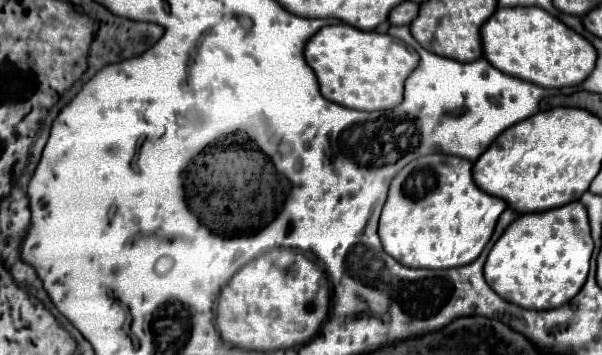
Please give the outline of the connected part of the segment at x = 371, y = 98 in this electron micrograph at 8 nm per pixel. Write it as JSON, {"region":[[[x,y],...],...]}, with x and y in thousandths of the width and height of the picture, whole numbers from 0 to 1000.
{"region":[[[578,68],[532,79],[512,113],[505,163],[522,197],[532,259],[542,282],[608,315],[661,299],[671,265],[671,225],[698,175],[691,141],[674,130],[661,107],[651,107],[648,96],[601,90]]]}

